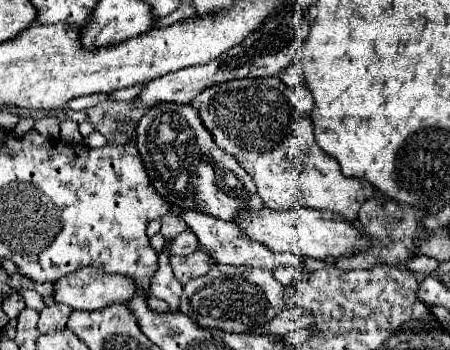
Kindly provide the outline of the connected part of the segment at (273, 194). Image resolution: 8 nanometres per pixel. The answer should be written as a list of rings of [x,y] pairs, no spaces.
[[[277,76],[267,78],[243,78],[223,84],[215,84],[209,90],[203,90],[193,98],[193,108],[197,108],[203,126],[213,134],[215,144],[229,152],[239,166],[253,178],[265,208],[269,210],[293,210],[293,208],[315,208],[329,210],[345,220],[353,222],[365,200],[375,194],[375,188],[361,178],[345,178],[333,158],[323,154],[313,138],[313,98],[307,88],[289,88]]]

